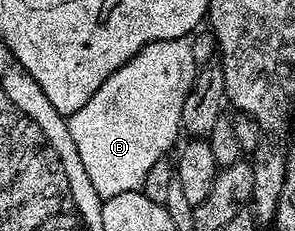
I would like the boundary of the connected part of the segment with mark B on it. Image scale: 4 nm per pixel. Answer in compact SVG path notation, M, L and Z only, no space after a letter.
M185 37L154 41L146 45L134 58L123 63L102 85L102 89L98 89L98 93L94 93L94 97L90 97L90 101L86 101L86 105L82 105L82 109L78 109L68 119L70 137L78 149L78 157L82 157L86 177L90 177L90 185L94 185L101 200L141 190L146 173L150 173L154 161L165 158L169 154L168 150L177 146L176 134L182 131L182 101L186 101L186 93L190 93L198 70L192 42L191 38Z

